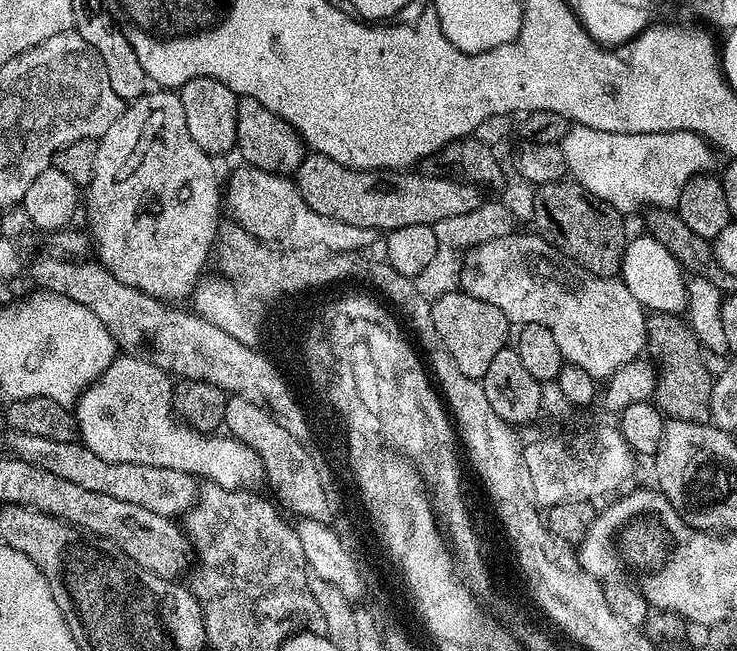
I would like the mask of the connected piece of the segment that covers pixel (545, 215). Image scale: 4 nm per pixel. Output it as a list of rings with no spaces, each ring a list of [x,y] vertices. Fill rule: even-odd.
[[[571,178],[539,185],[533,192],[532,220],[539,235],[590,274],[612,278],[619,273],[626,243],[625,217],[614,205],[602,202]]]

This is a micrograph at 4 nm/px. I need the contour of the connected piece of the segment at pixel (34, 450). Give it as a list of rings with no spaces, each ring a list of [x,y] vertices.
[[[12,432],[9,437],[11,455],[17,460],[25,460],[42,470],[50,470],[50,474],[58,474],[58,478],[66,478],[66,482],[86,486],[86,490],[98,490],[98,494],[110,494],[110,498],[119,498],[122,502],[134,502],[134,506],[143,506],[145,510],[154,510],[154,514],[173,518],[183,517],[196,503],[198,480],[189,472],[134,462],[106,462],[106,458],[98,458],[98,454],[94,454],[94,450],[90,450],[82,442],[50,442],[50,438],[38,438],[25,432]]]

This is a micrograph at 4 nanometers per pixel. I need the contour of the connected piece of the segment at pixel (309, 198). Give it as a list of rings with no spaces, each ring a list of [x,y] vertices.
[[[317,152],[305,155],[294,173],[294,183],[310,210],[350,226],[374,228],[380,234],[402,226],[433,225],[442,222],[442,218],[470,214],[470,210],[482,202],[481,189],[474,184],[457,182],[446,176],[425,176],[420,170],[360,172]]]

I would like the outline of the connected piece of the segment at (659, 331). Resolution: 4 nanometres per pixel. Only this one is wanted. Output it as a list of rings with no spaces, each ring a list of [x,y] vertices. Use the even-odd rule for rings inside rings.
[[[658,312],[647,317],[648,343],[646,352],[658,365],[656,395],[654,403],[665,417],[682,422],[707,424],[712,419],[710,394],[712,393],[713,373],[708,373],[704,365],[705,353],[700,340],[683,315],[671,312]]]

